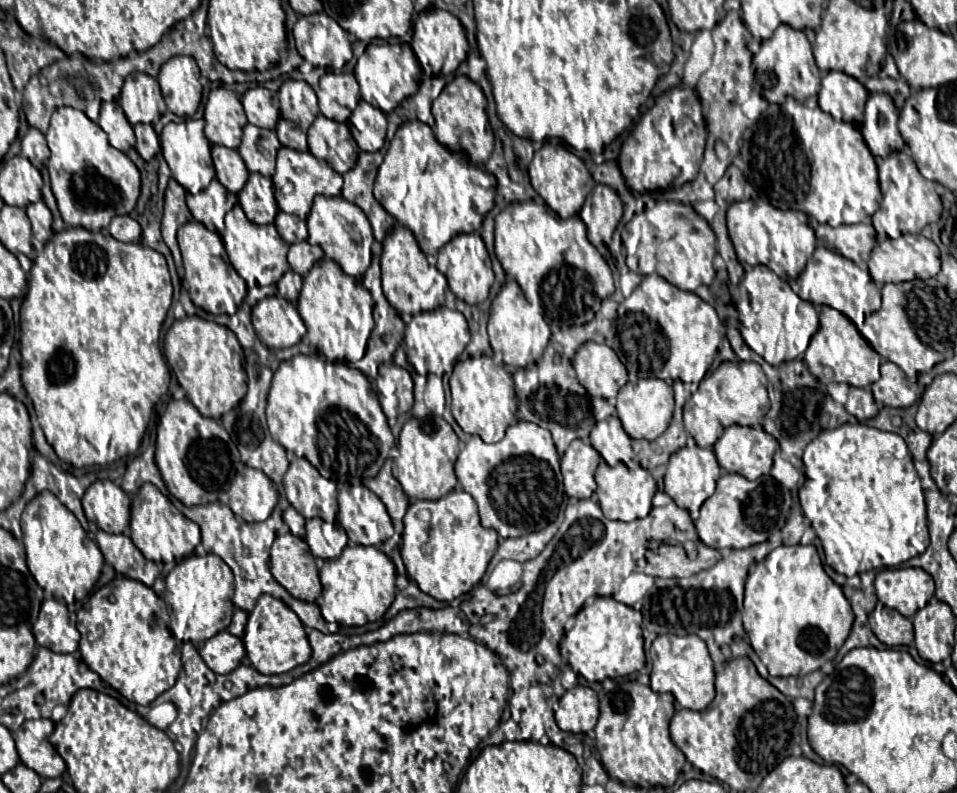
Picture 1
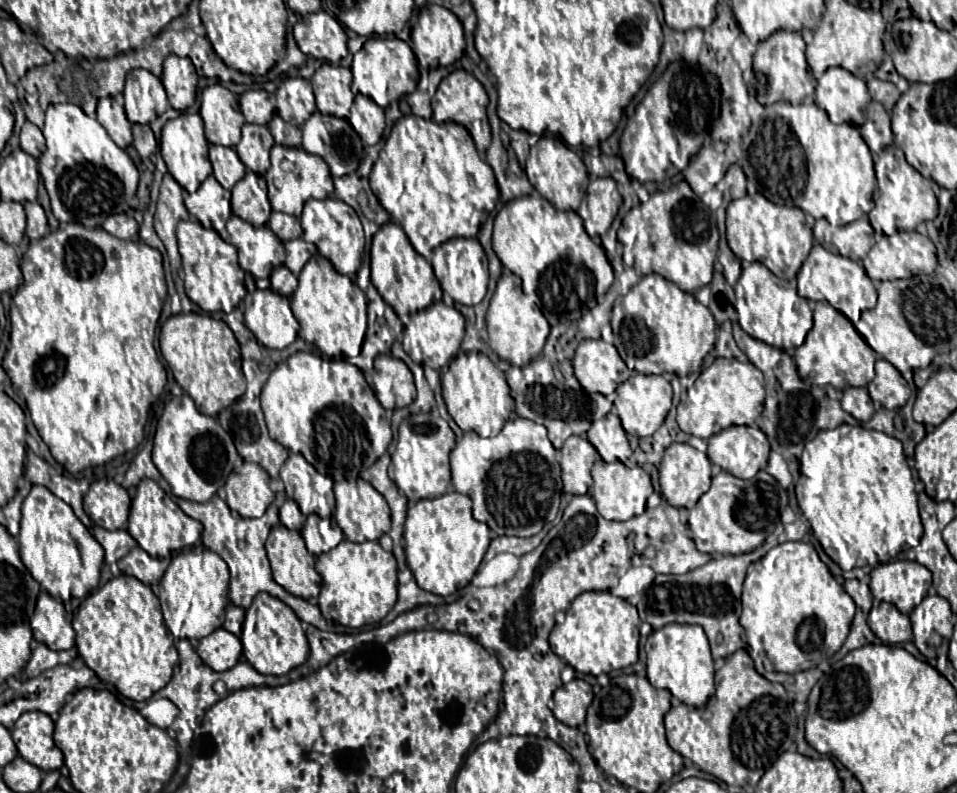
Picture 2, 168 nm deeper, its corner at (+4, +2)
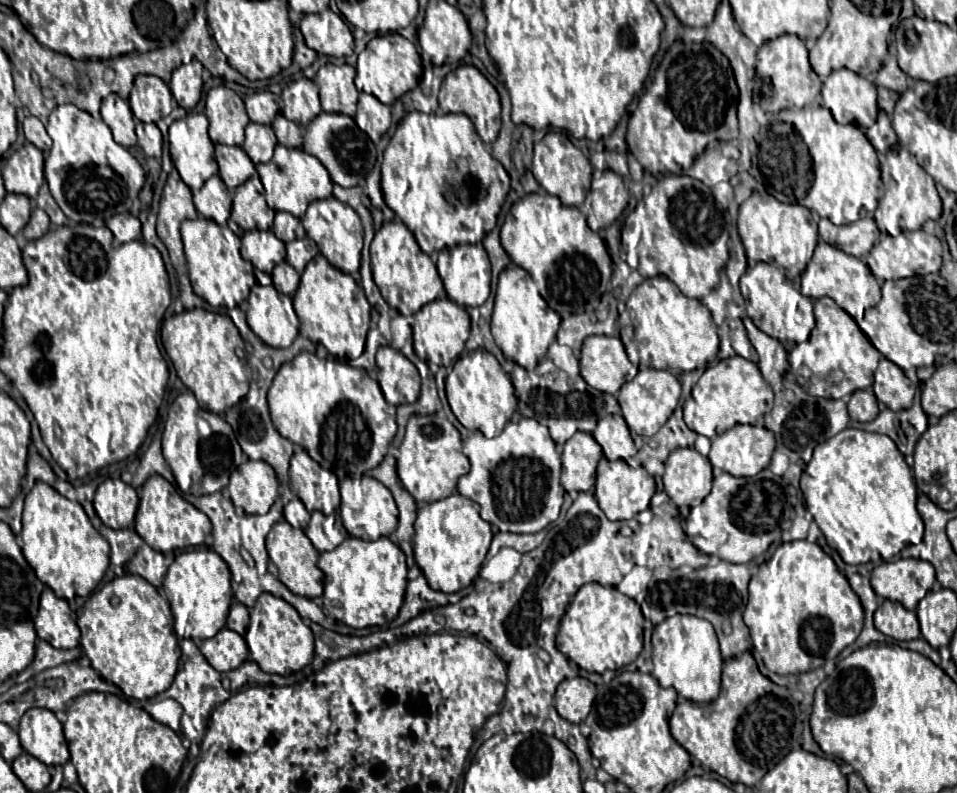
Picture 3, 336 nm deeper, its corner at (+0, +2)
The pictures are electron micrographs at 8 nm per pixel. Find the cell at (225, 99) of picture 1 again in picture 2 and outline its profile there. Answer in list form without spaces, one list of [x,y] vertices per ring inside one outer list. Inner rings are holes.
[[[210,85],[202,91],[200,115],[204,119],[204,133],[212,145],[236,147],[244,115],[236,107],[236,97],[222,85]]]

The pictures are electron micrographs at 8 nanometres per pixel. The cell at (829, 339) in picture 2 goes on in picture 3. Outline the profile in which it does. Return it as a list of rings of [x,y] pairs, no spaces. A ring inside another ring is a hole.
[[[816,299],[814,303],[816,327],[810,333],[806,343],[800,343],[790,353],[790,365],[800,379],[798,383],[810,391],[814,397],[842,399],[844,395],[852,395],[858,389],[866,389],[874,383],[874,371],[878,361],[885,358],[880,351],[874,351],[874,345],[862,335],[860,327],[842,311],[832,299]]]

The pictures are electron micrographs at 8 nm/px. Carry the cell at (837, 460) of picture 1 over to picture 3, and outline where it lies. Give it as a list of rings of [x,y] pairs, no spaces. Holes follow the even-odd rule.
[[[844,429],[838,435],[826,439],[818,447],[814,447],[814,455],[802,473],[800,489],[804,493],[806,509],[812,513],[828,545],[836,549],[842,561],[848,565],[878,565],[882,559],[890,561],[904,547],[918,545],[922,541],[924,523],[916,511],[918,493],[914,475],[912,469],[906,465],[904,455],[898,451],[896,443],[888,435],[862,429]]]

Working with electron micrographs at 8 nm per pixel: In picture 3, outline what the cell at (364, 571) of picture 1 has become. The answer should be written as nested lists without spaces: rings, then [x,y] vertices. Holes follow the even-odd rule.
[[[388,537],[362,541],[344,539],[334,551],[322,553],[318,567],[324,571],[323,611],[351,628],[384,627],[400,611],[406,591],[406,557]]]

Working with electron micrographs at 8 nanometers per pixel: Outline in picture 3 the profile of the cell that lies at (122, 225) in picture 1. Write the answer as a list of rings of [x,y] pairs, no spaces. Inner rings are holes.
[[[120,213],[120,215],[114,215],[106,221],[106,227],[112,231],[114,239],[118,243],[126,243],[126,241],[136,241],[142,237],[142,227],[140,227],[140,221],[130,215],[130,213]]]

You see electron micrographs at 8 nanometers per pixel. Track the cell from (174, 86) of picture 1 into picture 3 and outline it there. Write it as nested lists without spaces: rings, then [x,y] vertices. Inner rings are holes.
[[[197,60],[174,69],[170,79],[170,91],[180,107],[192,109],[200,101],[203,91],[203,70],[203,65]]]

